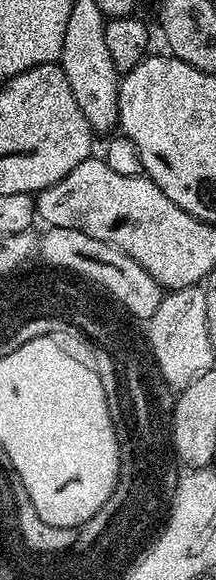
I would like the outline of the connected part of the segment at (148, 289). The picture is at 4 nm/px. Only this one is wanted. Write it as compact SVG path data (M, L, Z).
M49 227L46 235L39 239L39 258L61 271L71 271L74 276L93 275L97 283L105 283L113 295L121 295L121 307L129 311L135 318L147 321L159 309L163 298L163 289L127 253L99 241L95 237L87 237L87 233L79 233L79 229L63 229Z

